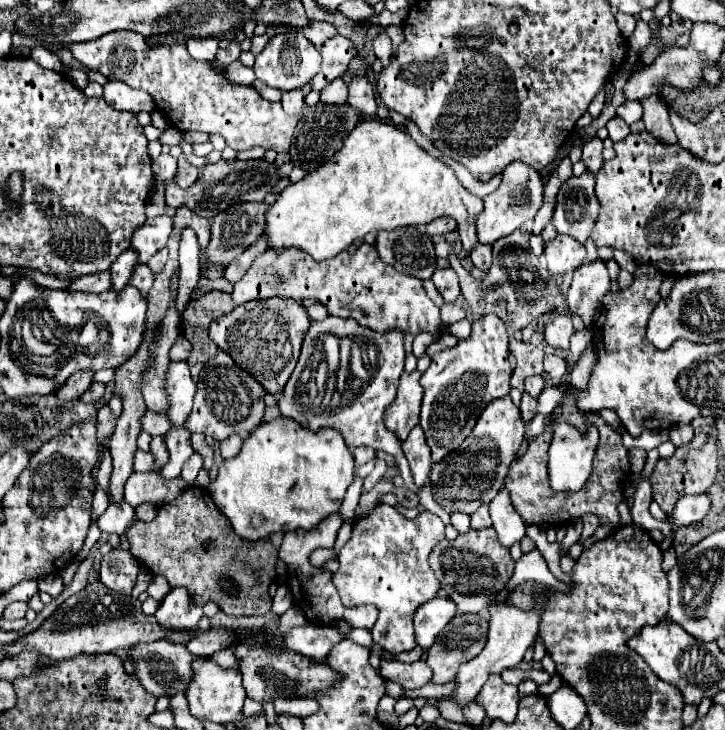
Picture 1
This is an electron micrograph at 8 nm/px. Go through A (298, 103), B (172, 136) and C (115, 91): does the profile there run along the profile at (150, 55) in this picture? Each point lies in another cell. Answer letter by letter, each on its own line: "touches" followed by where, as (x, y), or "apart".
A: touches (286, 112)
B: touches (176, 128)
C: touches (136, 88)

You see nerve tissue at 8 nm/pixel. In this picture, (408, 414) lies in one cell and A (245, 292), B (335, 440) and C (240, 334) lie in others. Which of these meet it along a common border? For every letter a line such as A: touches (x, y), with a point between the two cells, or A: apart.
A: apart
B: apart
C: apart

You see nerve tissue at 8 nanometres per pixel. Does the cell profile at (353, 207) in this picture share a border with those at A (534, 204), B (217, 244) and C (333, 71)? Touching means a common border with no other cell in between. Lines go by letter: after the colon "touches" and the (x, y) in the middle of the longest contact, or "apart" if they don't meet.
A: touches (475, 221)
B: touches (266, 218)
C: apart

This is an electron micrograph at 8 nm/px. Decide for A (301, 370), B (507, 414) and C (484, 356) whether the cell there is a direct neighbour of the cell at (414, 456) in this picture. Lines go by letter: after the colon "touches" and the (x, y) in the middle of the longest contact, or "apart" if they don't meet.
A: touches (408, 464)
B: touches (430, 474)
C: touches (426, 443)

